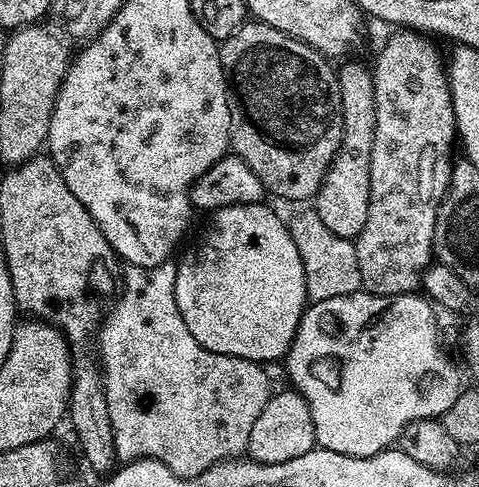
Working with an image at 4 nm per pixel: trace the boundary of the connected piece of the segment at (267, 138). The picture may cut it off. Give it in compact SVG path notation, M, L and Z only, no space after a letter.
M254 19L248 20L236 33L229 35L227 41L222 42L219 58L223 64L223 74L227 80L227 92L231 99L231 149L234 156L245 159L245 163L249 163L253 175L257 175L257 179L261 179L264 190L270 196L272 193L273 196L284 197L287 201L303 201L306 197L307 200L314 198L341 147L343 112L341 111L341 91L339 90L336 66L313 47L293 39L285 31L277 31L277 27L269 27L264 21Z

